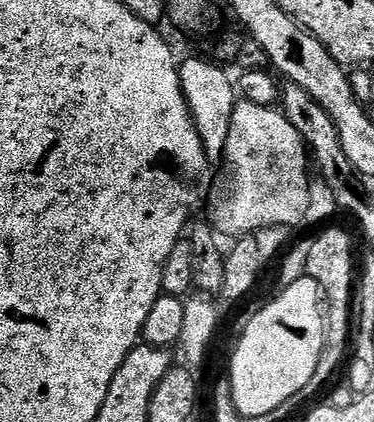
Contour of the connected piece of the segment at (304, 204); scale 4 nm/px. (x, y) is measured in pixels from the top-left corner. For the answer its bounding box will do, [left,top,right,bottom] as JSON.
[211,100,311,238]

